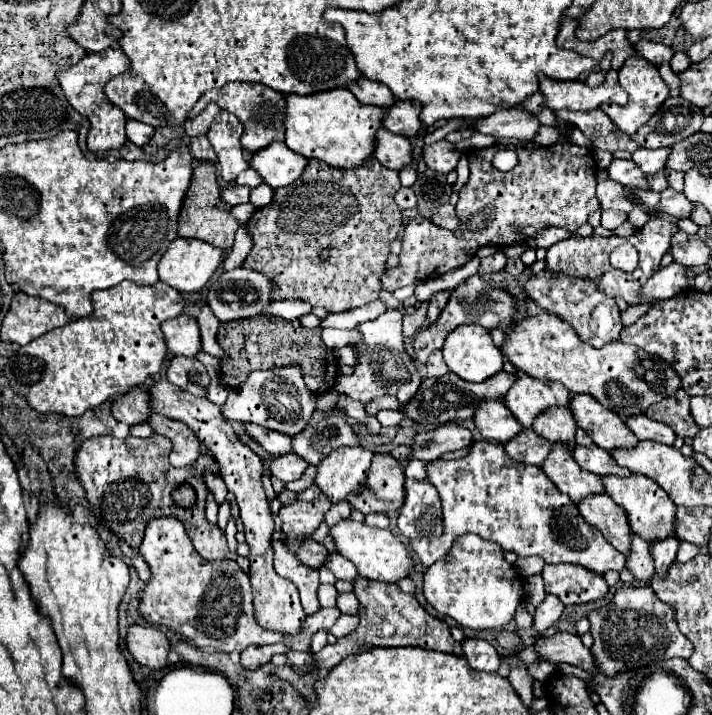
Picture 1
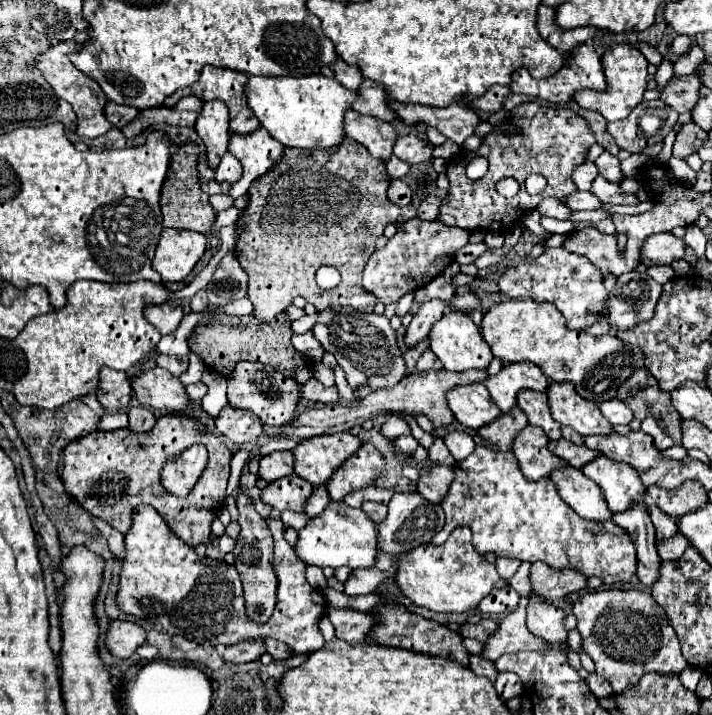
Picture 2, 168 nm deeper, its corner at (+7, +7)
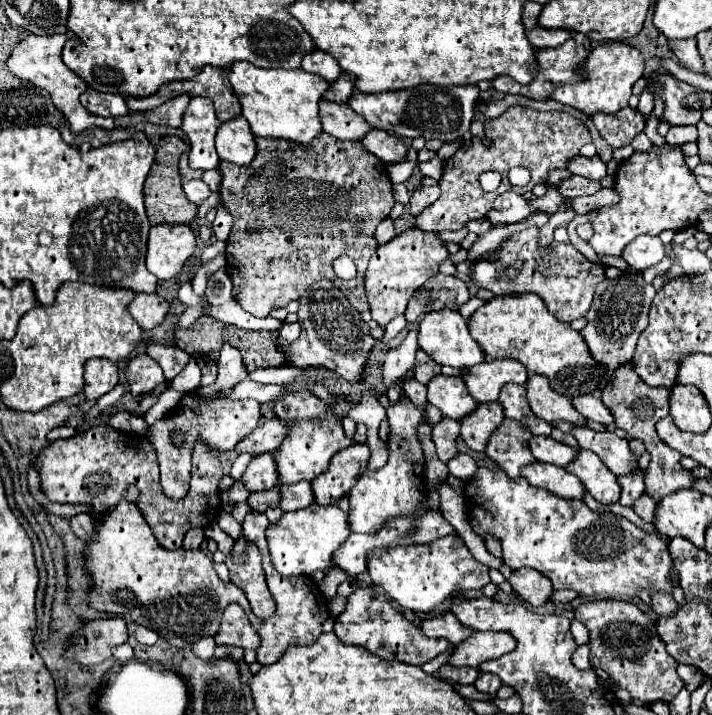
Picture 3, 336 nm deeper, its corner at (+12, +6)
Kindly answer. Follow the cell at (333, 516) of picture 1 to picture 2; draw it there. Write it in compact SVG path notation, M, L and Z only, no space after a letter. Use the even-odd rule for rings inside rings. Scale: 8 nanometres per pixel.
M317 486L317 488L313 488L313 494L309 496L309 502L305 502L305 514L309 518L313 518L313 516L321 514L327 504L329 504L327 488L325 486Z

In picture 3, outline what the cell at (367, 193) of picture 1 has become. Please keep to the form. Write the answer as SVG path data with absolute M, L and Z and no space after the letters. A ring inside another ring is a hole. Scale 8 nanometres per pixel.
M324 131L316 137L312 147L292 147L292 143L284 143L284 139L256 139L256 143L258 153L248 167L236 167L220 161L220 171L224 175L220 197L222 205L234 217L226 247L228 273L234 283L234 299L244 307L244 311L256 317L268 317L272 309L286 307L290 301L302 299L312 283L330 279L356 311L368 311L364 271L372 251L378 247L374 229L390 215L390 209L394 207L392 183L386 165L382 165L376 155L368 153L360 141L340 141ZM356 219L366 221L366 229L360 235L352 231L352 223ZM340 255L350 255L356 263L358 275L352 281L340 281L332 273L332 261Z

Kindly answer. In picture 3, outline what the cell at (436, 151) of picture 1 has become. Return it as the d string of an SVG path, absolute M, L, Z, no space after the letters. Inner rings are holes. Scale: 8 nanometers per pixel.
M372 129L364 137L362 143L364 143L364 147L368 147L368 151L372 151L384 163L402 163L402 161L406 161L408 147L398 135L390 135L388 131Z

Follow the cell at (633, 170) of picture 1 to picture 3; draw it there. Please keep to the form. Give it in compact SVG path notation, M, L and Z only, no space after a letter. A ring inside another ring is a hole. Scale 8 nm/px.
M594 155L594 157L576 157L572 163L568 163L568 171L574 175L582 175L588 179L602 181L606 177L606 163Z

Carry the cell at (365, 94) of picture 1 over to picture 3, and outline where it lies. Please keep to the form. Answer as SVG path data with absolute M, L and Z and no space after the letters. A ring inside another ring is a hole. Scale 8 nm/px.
M316 49L312 55L306 55L304 57L302 69L304 71L310 71L314 75L320 75L328 83L334 83L342 75L342 69L336 63L336 59L332 59L332 55L328 55L328 53L320 51L320 49Z

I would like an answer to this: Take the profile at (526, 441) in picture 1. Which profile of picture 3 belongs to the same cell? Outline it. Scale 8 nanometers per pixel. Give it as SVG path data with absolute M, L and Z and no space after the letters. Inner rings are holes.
M494 401L494 403L480 403L480 407L464 419L460 435L468 443L470 449L474 451L484 451L488 445L490 435L500 427L504 421L504 407Z

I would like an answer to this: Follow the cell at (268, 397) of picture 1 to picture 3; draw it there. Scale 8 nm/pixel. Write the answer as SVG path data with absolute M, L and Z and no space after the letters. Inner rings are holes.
M224 343L216 365L218 365L218 379L212 385L200 389L202 397L212 397L216 391L230 391L248 377L246 365L240 359L240 351L228 343Z

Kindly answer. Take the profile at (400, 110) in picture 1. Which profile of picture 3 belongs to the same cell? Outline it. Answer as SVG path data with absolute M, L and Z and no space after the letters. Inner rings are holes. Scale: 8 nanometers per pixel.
M342 73L340 79L338 79L336 83L332 83L330 89L324 93L324 99L334 101L334 103L340 103L340 105L346 105L348 99L356 93L354 83L356 83L354 75L346 75L346 73Z

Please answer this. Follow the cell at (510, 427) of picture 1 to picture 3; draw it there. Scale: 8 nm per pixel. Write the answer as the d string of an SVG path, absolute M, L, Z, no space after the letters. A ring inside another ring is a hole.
M436 375L428 383L428 401L442 411L444 417L462 421L472 411L476 411L478 401L468 393L466 383L460 377Z

